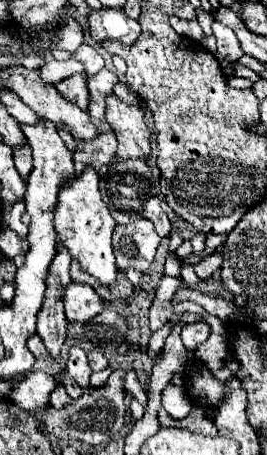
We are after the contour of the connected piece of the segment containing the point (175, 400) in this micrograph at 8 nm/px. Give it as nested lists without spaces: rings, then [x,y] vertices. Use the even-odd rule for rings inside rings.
[[[169,383],[163,391],[161,391],[161,403],[167,409],[167,413],[173,419],[185,419],[191,411],[191,401],[189,397],[185,397],[185,391],[173,383]]]

